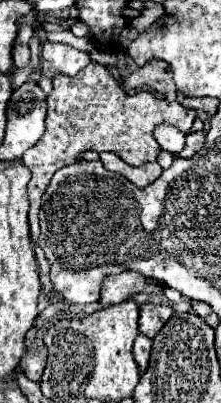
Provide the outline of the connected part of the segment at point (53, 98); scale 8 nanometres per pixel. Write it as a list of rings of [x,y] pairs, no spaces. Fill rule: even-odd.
[[[91,62],[85,70],[81,70],[81,74],[73,78],[61,76],[53,80],[53,90],[47,96],[45,134],[21,158],[21,164],[27,166],[29,172],[33,174],[29,182],[29,202],[31,202],[29,230],[31,230],[31,240],[35,244],[35,258],[39,264],[43,292],[47,296],[53,296],[53,284],[49,280],[49,262],[41,246],[37,246],[37,238],[39,238],[41,196],[49,186],[51,174],[55,174],[65,164],[77,162],[81,158],[81,152],[85,150],[113,152],[129,166],[141,166],[145,162],[154,162],[161,151],[153,136],[155,126],[165,122],[165,124],[177,126],[183,132],[189,132],[193,120],[195,120],[193,110],[183,108],[179,102],[153,98],[153,94],[147,90],[139,90],[137,94],[127,96],[121,90],[119,82],[113,78],[113,74],[105,66],[95,62]]]

